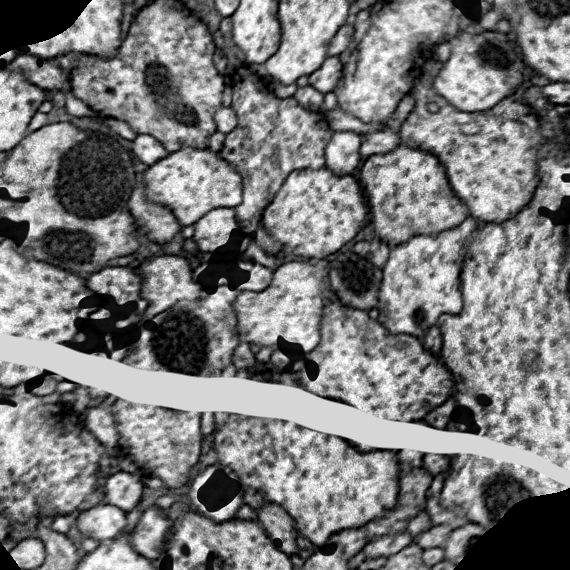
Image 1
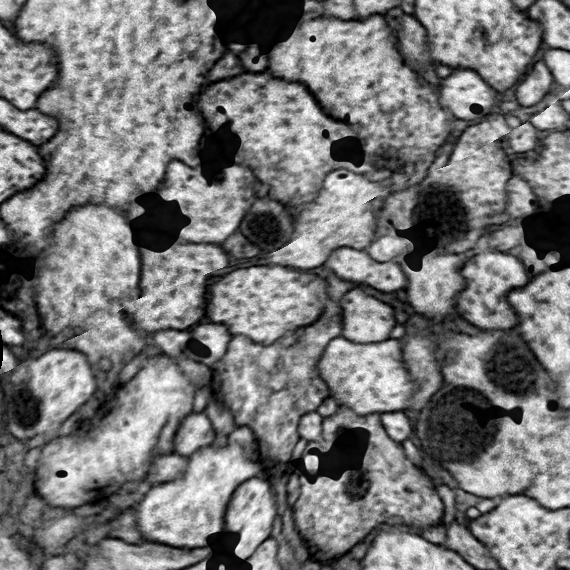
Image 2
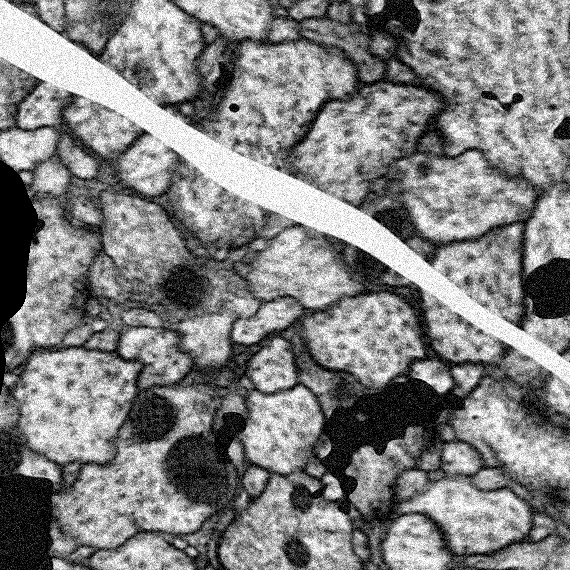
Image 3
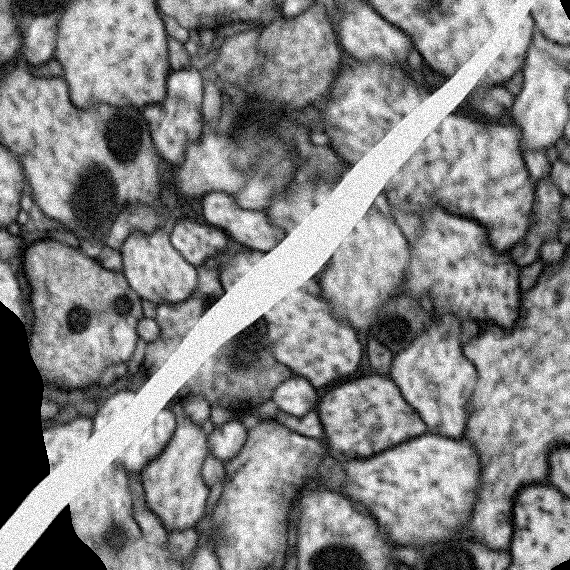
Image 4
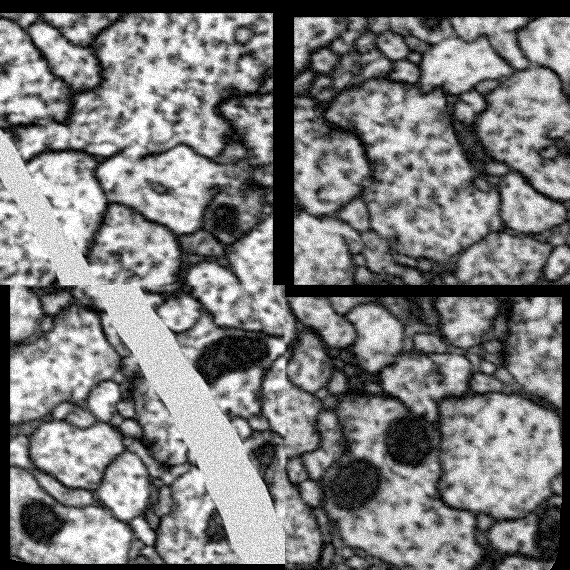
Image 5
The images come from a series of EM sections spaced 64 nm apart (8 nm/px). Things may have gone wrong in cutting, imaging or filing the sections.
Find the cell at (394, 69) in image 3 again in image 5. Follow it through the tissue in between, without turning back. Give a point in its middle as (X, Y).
(298, 86)

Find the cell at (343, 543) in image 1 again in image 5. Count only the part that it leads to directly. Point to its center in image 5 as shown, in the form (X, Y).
(402, 71)

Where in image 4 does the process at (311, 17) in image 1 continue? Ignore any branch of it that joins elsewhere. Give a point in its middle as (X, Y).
(172, 484)

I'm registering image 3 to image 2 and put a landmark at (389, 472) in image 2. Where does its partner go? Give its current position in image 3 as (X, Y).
(264, 532)

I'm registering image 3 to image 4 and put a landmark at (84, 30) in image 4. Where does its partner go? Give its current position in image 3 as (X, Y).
(48, 430)

